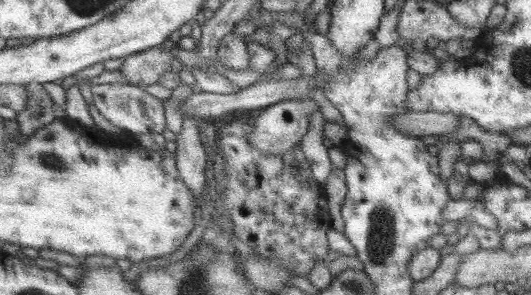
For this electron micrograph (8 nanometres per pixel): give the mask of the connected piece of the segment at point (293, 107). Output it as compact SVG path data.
M288 99L265 108L254 120L256 126L250 132L250 143L266 155L286 155L300 145L310 127L310 116L320 108L312 100Z

